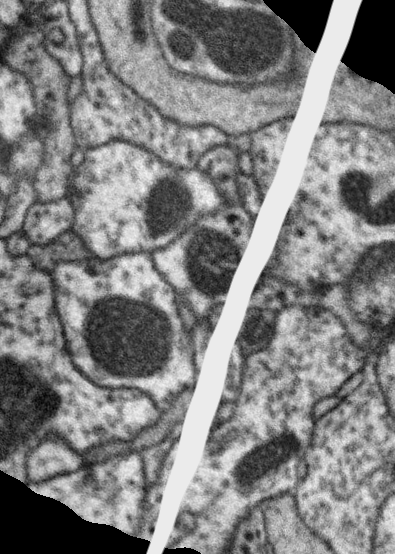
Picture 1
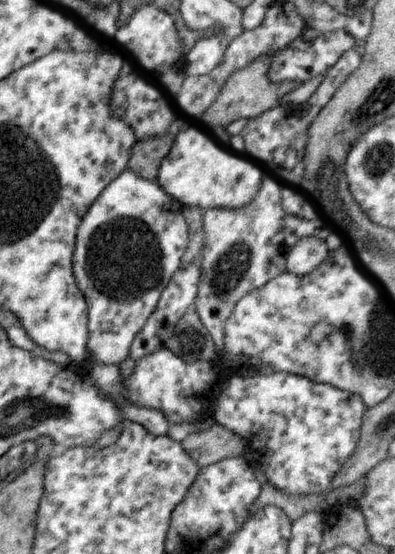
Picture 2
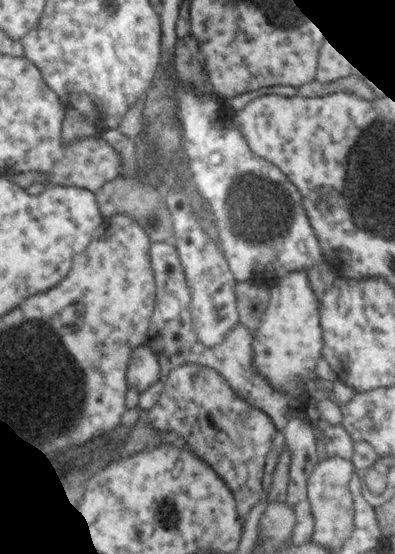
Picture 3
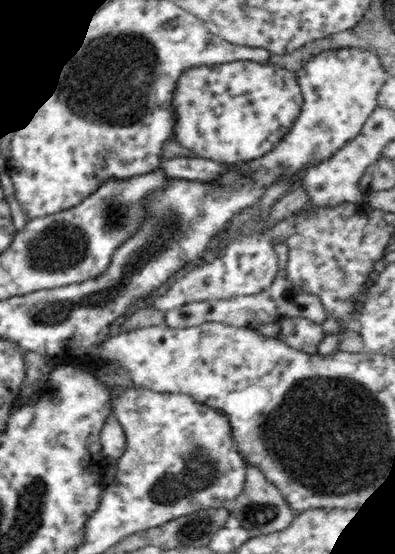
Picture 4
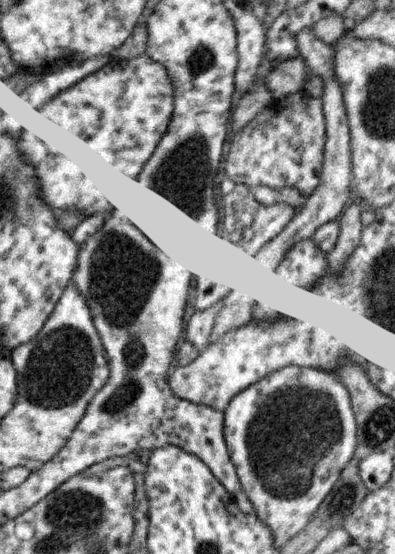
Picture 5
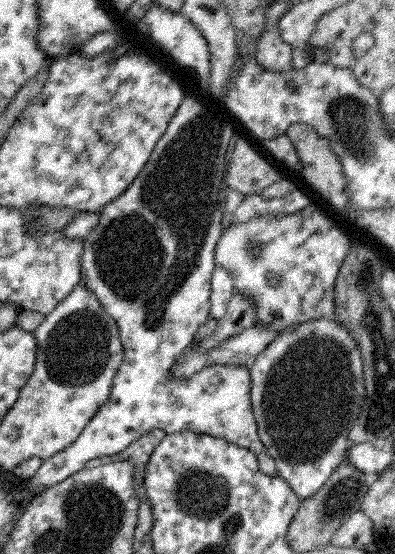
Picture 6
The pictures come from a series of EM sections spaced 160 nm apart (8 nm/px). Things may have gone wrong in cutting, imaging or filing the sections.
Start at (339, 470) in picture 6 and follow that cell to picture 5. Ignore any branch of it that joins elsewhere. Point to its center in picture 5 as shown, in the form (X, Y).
(348, 492)

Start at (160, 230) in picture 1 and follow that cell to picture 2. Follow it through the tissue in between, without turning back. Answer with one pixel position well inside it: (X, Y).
(218, 162)

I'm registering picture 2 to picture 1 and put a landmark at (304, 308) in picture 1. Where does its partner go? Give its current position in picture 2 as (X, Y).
(234, 362)

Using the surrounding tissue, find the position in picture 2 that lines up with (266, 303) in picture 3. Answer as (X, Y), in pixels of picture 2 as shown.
(181, 199)

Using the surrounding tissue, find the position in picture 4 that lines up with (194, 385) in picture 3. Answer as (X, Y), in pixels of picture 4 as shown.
(306, 279)

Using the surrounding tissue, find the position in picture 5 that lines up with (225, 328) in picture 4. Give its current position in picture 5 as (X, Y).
(243, 311)

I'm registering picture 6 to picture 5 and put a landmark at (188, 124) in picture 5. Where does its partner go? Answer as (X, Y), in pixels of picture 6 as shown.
(196, 120)

